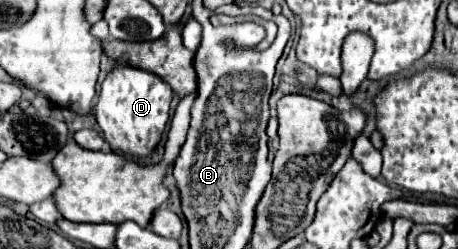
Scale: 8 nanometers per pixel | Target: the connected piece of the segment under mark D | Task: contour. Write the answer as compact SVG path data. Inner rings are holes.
M116 65L104 79L98 103L94 107L94 117L104 131L104 139L122 155L130 157L146 157L160 143L160 135L168 121L168 111L172 103L172 89L164 83L162 77L132 67L132 65Z

